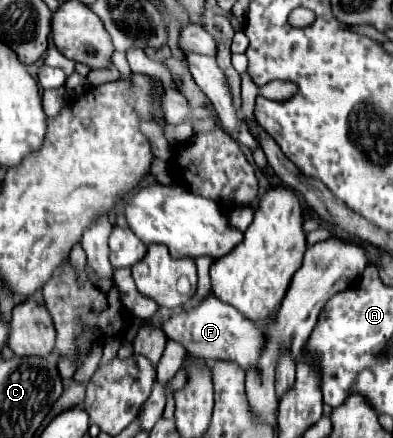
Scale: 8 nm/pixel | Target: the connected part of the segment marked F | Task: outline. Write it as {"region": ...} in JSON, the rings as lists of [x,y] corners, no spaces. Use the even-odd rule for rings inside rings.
{"region":[[[214,294],[204,298],[200,306],[172,316],[168,322],[164,322],[162,330],[170,340],[184,344],[184,348],[190,354],[198,354],[200,358],[212,362],[230,360],[240,364],[244,370],[250,370],[250,366],[258,362],[258,354],[262,354],[262,346],[266,346],[266,342],[262,342],[262,338],[266,338],[266,332],[256,328],[256,324],[246,316],[242,316],[234,306],[220,302]]]}

